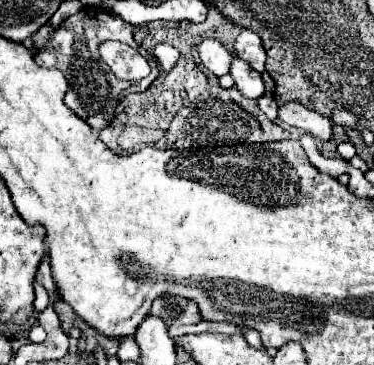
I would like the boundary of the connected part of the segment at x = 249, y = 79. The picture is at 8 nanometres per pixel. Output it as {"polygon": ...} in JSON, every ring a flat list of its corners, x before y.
{"polygon":[[233,58,231,76,233,76,235,88,239,90,241,96,245,96,245,98,249,98,249,100,257,100,257,98,263,96,265,86,263,86,261,74,255,72,253,68,249,68,249,64,243,64,243,60]]}

